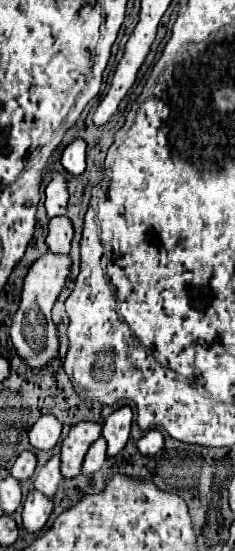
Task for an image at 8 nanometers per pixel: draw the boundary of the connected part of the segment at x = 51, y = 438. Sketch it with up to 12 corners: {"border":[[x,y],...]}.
{"border":[[45,414],[29,430],[29,444],[51,450],[61,422]]}

